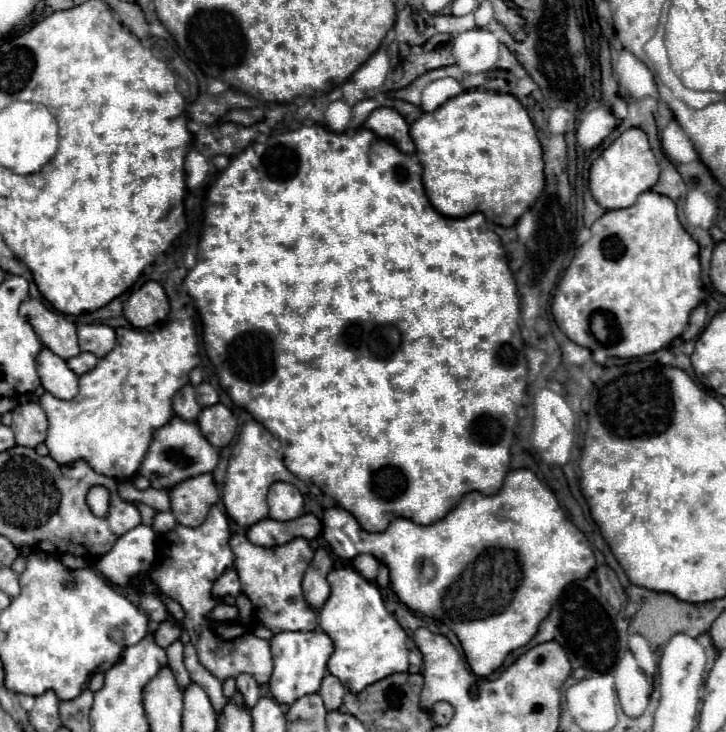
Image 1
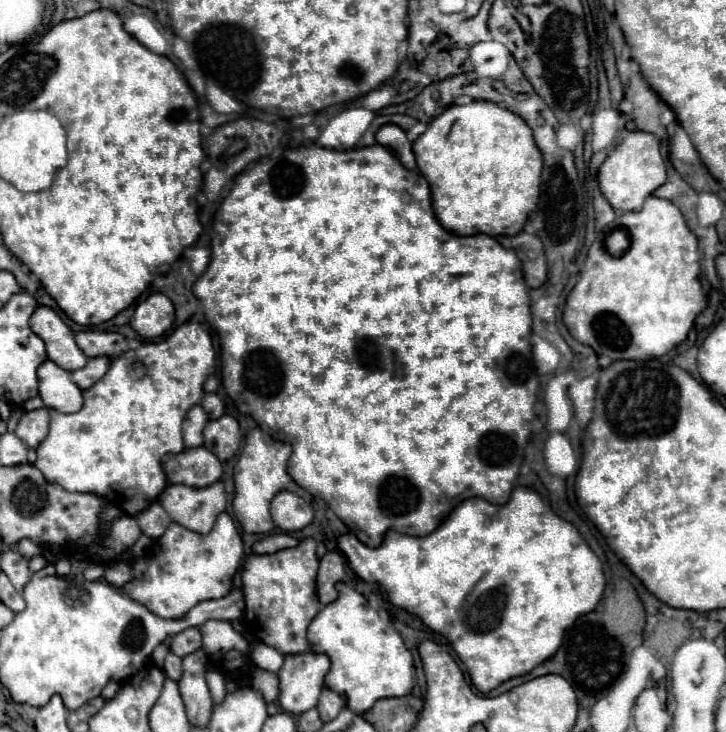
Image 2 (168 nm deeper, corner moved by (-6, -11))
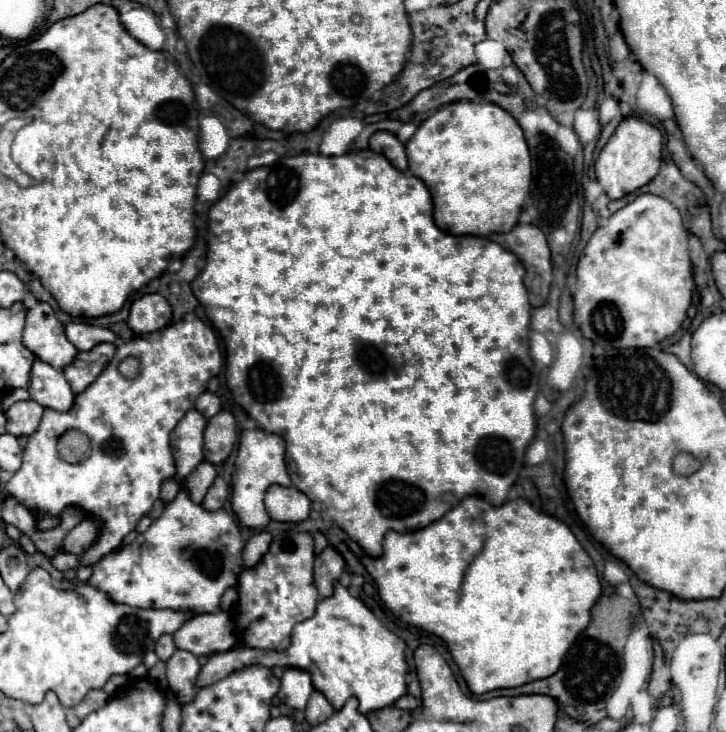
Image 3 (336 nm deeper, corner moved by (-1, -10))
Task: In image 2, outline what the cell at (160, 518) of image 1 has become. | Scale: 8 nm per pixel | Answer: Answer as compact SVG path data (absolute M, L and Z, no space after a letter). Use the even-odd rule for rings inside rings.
M152 503L146 511L142 511L140 515L136 515L136 521L138 521L142 533L146 533L152 539L158 539L166 531L166 527L170 523L170 517L162 509L160 503Z

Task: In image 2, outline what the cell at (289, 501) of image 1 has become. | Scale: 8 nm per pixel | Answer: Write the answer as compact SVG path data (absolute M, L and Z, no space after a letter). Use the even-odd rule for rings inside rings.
M278 491L270 503L270 515L278 529L282 531L298 531L312 523L314 513L312 507L290 491Z

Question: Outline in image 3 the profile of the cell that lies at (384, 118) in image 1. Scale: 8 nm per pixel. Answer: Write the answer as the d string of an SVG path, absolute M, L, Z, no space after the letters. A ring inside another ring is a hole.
M375 132L369 140L369 148L377 154L383 154L397 170L407 170L405 146L391 132Z

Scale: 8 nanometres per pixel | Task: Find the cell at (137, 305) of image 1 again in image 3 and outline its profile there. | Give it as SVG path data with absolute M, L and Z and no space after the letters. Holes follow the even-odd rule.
M145 294L131 304L127 318L129 328L135 334L151 334L163 330L171 322L171 306L161 294Z

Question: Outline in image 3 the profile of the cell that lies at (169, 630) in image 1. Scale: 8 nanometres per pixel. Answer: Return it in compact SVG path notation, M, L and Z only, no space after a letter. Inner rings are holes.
M223 610L215 614L197 614L173 634L173 642L179 650L187 650L195 656L223 652L237 642L235 622L229 620L229 614Z

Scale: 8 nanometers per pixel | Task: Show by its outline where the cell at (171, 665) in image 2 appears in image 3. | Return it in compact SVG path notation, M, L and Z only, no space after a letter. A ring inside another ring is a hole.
M163 634L163 638L159 638L159 642L157 642L157 646L155 646L155 652L157 652L157 656L159 656L163 662L167 662L167 660L173 656L175 650L177 650L177 648L175 648L175 644L173 644L173 636L169 636L169 634Z

